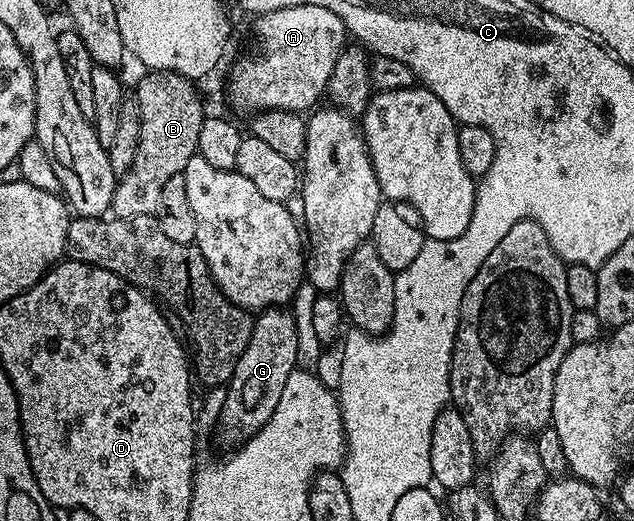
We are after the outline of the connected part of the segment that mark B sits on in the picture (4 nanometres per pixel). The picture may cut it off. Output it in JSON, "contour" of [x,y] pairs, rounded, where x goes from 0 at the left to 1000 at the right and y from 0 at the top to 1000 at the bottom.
{"contour":[[[235,134],[227,144],[213,165],[222,228],[213,311],[207,311],[200,328],[189,332],[178,374],[175,407],[186,422],[246,409],[259,353],[268,342],[287,336],[295,311],[311,298],[314,248],[326,221],[311,179],[312,163],[298,148],[270,134]]]}

